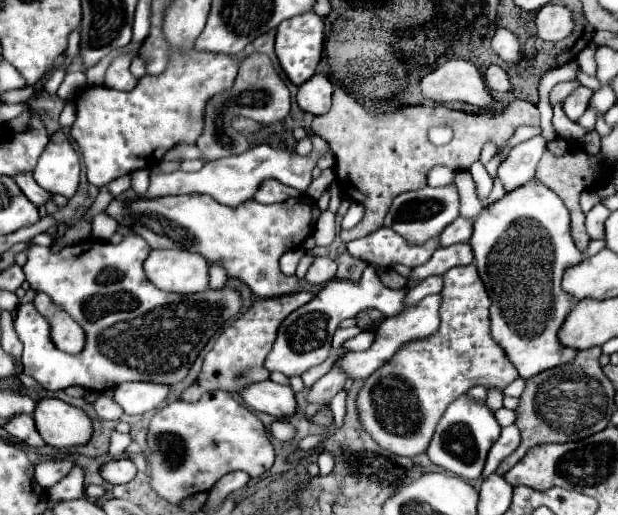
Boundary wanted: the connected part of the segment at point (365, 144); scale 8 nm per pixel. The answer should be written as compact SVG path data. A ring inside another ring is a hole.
M337 88L331 110L323 116L315 116L311 130L313 134L321 136L335 152L335 174L343 194L365 204L363 220L351 230L341 230L343 242L383 228L383 218L389 212L393 198L401 192L427 186L427 174L431 168L447 166L451 170L465 170L475 160L479 160L479 154L487 142L493 142L497 152L501 152L519 126L539 126L539 110L535 104L515 100L505 108L503 114L497 116L465 114L439 104L435 108L407 106L397 108L391 114L369 114L357 100L353 100L353 96L349 96L343 88ZM443 124L451 126L453 140L445 146L435 146L429 142L427 132L431 126ZM351 184L357 190L351 190Z

